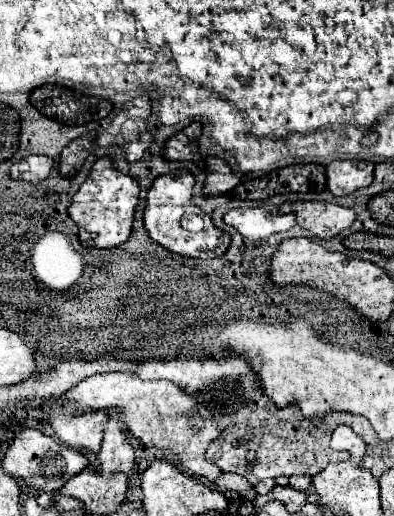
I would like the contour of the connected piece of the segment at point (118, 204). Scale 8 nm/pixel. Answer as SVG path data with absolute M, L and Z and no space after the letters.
M111 156L99 158L91 168L89 178L83 182L83 186L79 188L79 192L75 194L69 206L69 216L79 226L81 240L97 248L113 248L125 242L131 234L135 206L139 202L139 192L141 190L139 190L137 180L117 170Z

